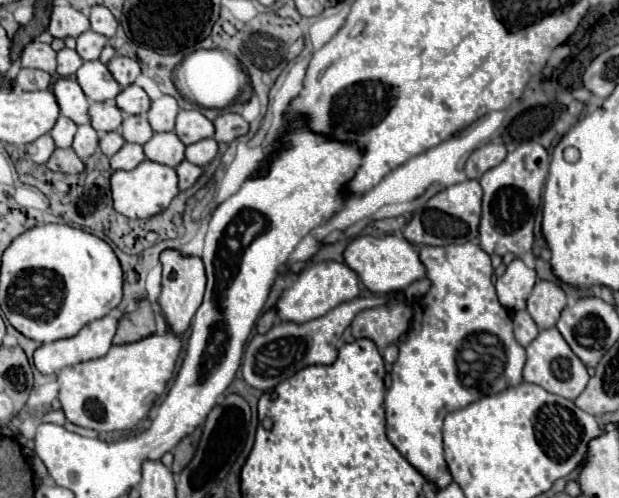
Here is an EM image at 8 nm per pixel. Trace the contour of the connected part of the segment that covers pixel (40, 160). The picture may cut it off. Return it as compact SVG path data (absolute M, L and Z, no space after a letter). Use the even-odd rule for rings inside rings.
M44 134L44 136L40 136L38 140L34 140L34 142L30 142L26 148L24 148L24 152L26 152L26 156L32 160L32 162L36 162L36 164L44 164L48 158L50 158L50 154L54 152L54 140L48 136L48 134Z

